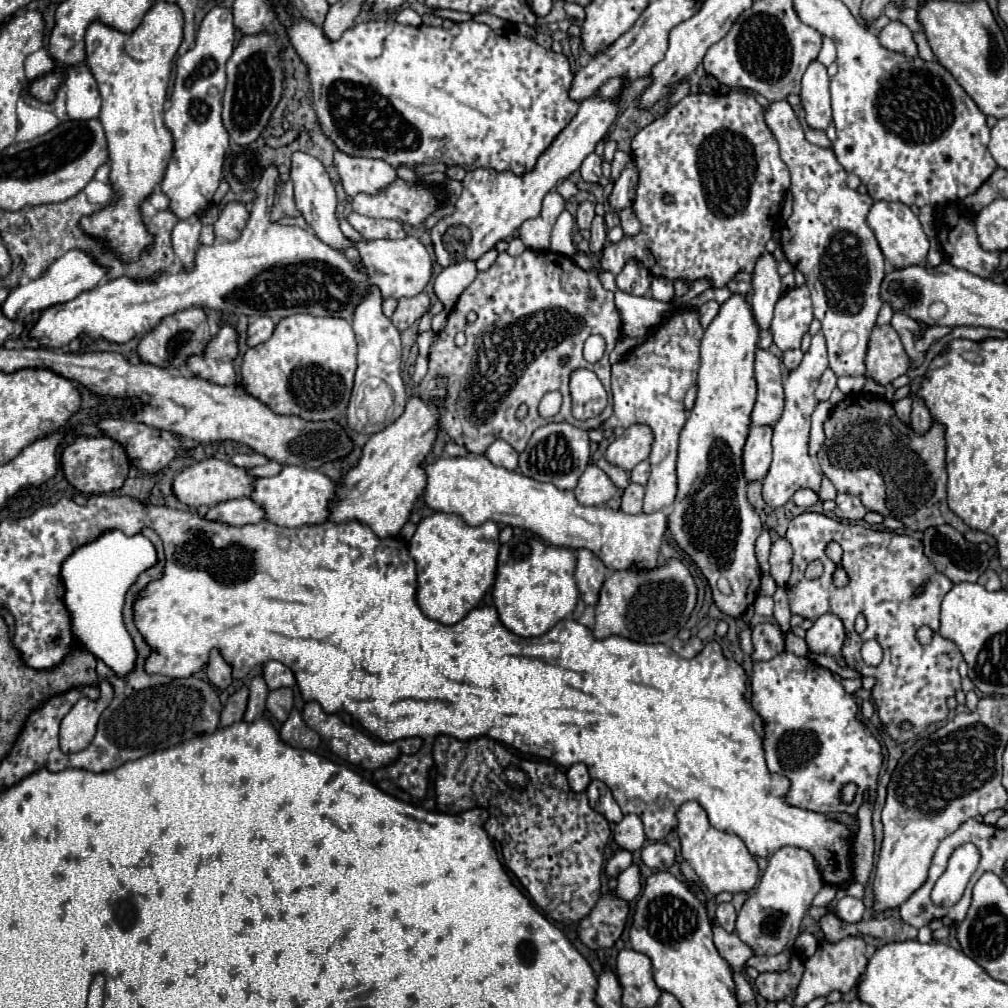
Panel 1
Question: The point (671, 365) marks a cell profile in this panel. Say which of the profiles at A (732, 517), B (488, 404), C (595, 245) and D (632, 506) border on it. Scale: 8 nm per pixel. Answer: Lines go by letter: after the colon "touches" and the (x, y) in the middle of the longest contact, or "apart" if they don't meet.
A: touches (676, 462)
B: touches (611, 414)
C: apart
D: touches (643, 498)

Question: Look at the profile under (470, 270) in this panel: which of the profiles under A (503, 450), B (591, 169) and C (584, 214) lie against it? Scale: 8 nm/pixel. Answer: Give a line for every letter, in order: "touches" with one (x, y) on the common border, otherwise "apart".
A: apart
B: apart
C: apart

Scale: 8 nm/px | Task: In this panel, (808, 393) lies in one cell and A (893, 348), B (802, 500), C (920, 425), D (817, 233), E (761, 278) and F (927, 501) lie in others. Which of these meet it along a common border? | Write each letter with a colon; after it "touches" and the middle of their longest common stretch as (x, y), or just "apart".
A: apart
B: touches (803, 488)
C: apart
D: touches (826, 367)
E: apart
F: touches (818, 467)

